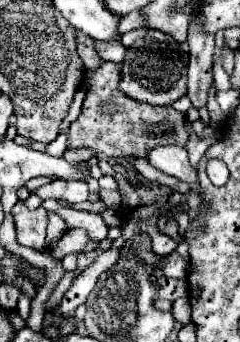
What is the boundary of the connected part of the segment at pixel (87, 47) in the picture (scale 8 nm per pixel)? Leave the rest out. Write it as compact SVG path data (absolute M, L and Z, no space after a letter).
M75 30L75 36L77 36L77 50L79 50L79 56L81 56L85 68L87 70L95 70L97 64L101 62L101 58L97 56L97 52L93 48L95 42L89 36L85 36L83 32L79 32L79 30Z

